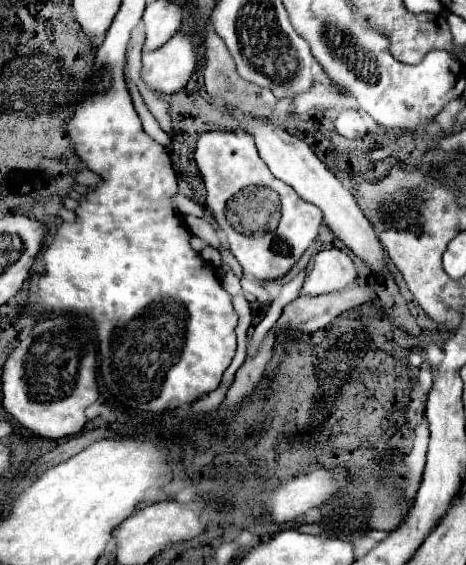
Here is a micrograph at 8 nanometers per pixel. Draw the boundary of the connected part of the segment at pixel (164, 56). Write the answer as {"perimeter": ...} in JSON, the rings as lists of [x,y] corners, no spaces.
{"perimeter":[[[178,32],[166,46],[142,56],[142,80],[154,94],[180,90],[196,68],[196,44],[192,36]]]}

